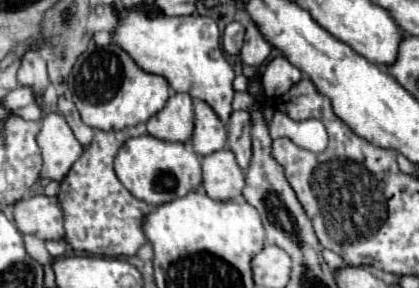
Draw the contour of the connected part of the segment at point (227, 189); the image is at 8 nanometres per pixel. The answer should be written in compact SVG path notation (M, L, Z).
M229 149L215 151L203 159L203 189L215 201L231 201L241 195L245 175Z

